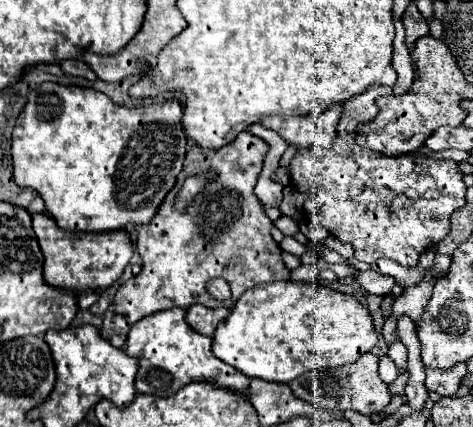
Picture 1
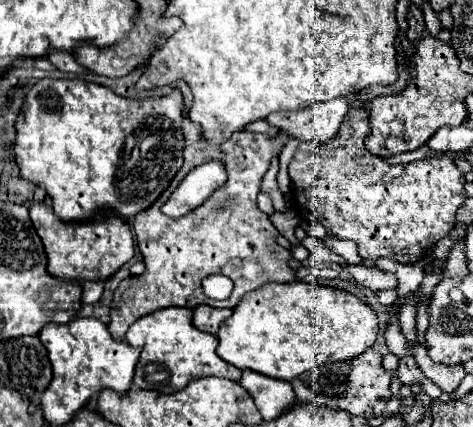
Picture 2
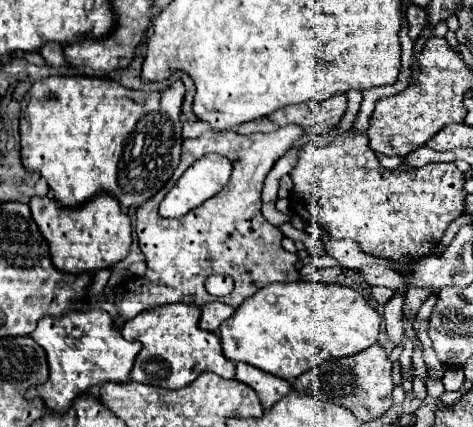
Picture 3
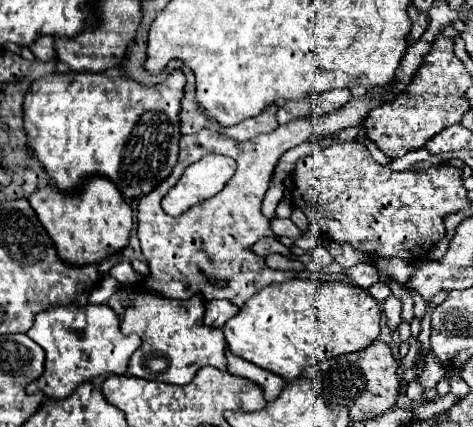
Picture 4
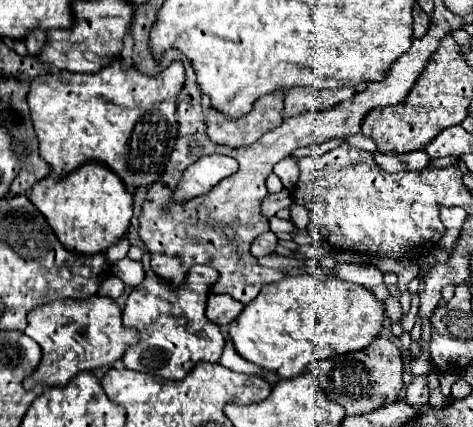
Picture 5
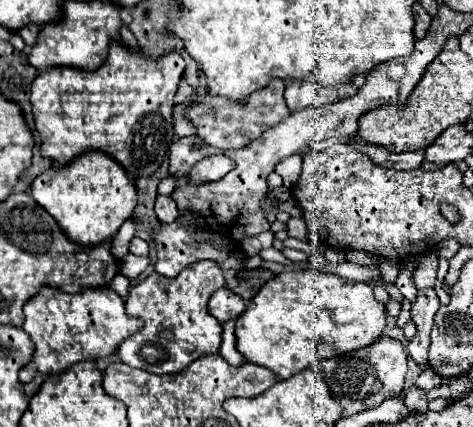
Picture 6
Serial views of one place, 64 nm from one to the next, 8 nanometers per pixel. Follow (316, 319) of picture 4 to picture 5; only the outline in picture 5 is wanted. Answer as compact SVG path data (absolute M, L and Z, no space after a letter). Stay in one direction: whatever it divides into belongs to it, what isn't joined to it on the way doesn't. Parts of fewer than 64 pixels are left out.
M284 276L280 282L268 284L260 290L260 294L244 306L240 316L228 326L228 334L234 342L236 352L258 364L260 368L280 374L280 378L294 378L304 372L312 362L332 358L336 354L356 352L372 344L382 332L384 320L384 304L374 298L374 294L358 284L344 282L336 276Z

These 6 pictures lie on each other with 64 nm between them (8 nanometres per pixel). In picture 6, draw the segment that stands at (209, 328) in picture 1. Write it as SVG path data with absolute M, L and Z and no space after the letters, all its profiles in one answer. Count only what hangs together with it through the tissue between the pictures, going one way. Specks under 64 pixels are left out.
M220 288L212 294L208 310L214 318L218 318L220 322L226 322L230 318L240 316L246 310L246 302L242 296L238 296L230 288Z

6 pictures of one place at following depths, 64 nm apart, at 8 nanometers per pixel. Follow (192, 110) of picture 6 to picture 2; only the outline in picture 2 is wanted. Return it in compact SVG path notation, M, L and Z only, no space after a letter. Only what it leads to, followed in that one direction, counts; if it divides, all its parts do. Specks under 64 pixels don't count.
M256 120L256 122L248 124L244 130L246 130L246 132L268 134L268 136L278 134L278 130L276 130L276 128L272 128L272 126L270 126L266 120Z

